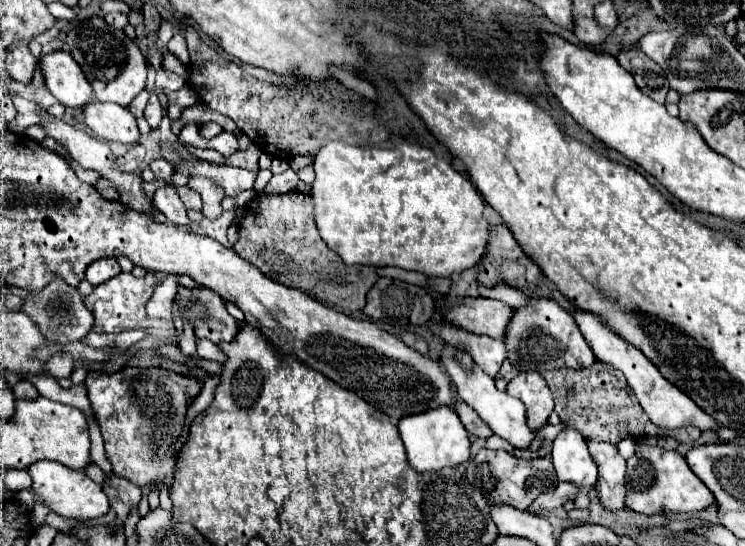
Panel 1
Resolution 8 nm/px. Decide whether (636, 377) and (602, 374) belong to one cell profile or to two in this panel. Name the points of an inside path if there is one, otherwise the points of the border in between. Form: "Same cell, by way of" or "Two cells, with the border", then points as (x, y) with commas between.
Two cells, with the border (596, 359), (620, 370), (625, 375), (629, 388), (633, 391), (634, 397), (637, 397), (649, 420), (659, 427)

